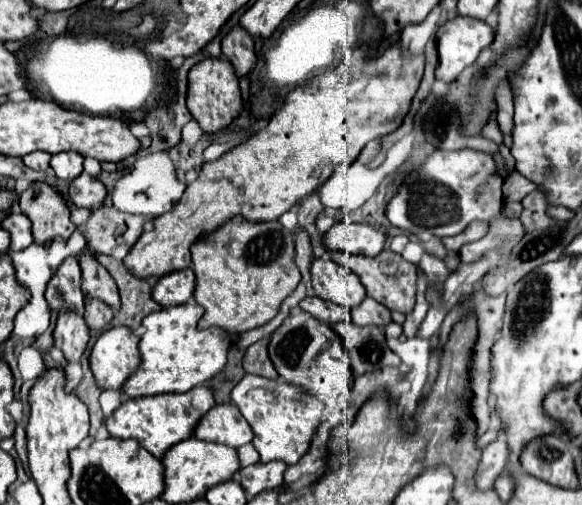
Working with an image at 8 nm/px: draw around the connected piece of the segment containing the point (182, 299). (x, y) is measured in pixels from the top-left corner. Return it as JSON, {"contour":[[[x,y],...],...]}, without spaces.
{"contour":[[[191,268],[165,274],[153,286],[153,298],[157,302],[161,302],[163,306],[185,304],[195,294],[195,280],[197,280],[197,276]]]}

